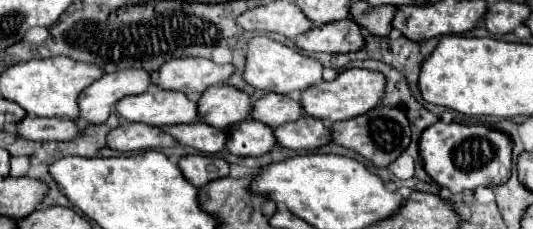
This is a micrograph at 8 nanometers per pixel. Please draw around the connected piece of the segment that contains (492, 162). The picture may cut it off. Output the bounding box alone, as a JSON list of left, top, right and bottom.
[418,120,512,192]

